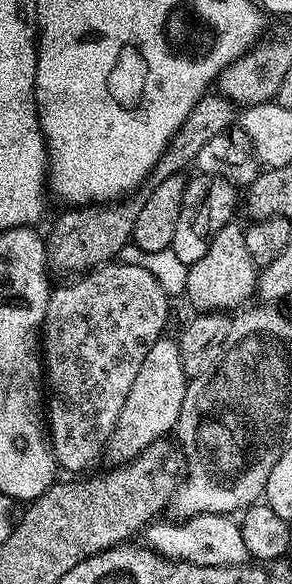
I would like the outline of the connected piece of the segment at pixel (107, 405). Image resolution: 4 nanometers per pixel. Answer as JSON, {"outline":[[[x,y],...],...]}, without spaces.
{"outline":[[[104,264],[82,276],[76,277],[68,286],[52,289],[51,299],[45,312],[45,320],[41,331],[41,353],[45,363],[45,386],[49,391],[49,441],[51,450],[55,454],[55,460],[60,471],[83,470],[95,457],[104,453],[107,439],[119,425],[119,413],[125,404],[125,396],[129,396],[129,388],[137,377],[141,363],[149,356],[149,348],[158,338],[164,337],[167,326],[167,294],[163,291],[161,283],[155,279],[151,270],[143,266],[115,266],[119,264]]]}

